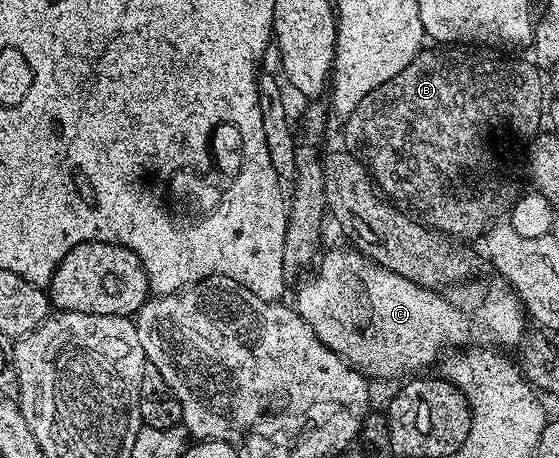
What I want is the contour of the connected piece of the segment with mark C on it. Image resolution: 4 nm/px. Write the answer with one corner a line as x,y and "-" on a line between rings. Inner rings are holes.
349,249
350,251
330,251
327,250
321,256
320,262
317,264
314,276
307,283
302,283
298,287
298,296
292,300
293,306
296,308
298,316
310,326
316,333
316,337
320,337
320,341
328,349
339,352
347,363
358,368
363,375
374,379
390,379
393,375
402,375
405,371
414,371
410,373
422,373
425,367
430,367
439,362
440,356
447,350
445,349
449,343
462,343
458,345
466,345
471,341
481,341
486,345
493,345
498,349
506,349
502,347
517,348
521,344
524,336
527,334
526,323
528,324
528,316
523,308
521,299
518,298
513,287
501,278
494,277
494,280
487,285
482,291
482,296
479,297
478,303
474,303
471,307
461,307
454,299
449,299
449,294
443,293
441,290
432,287
421,287
418,283
412,282
408,277
400,277
400,273
390,271
386,267
380,266
373,259
367,259
359,250

